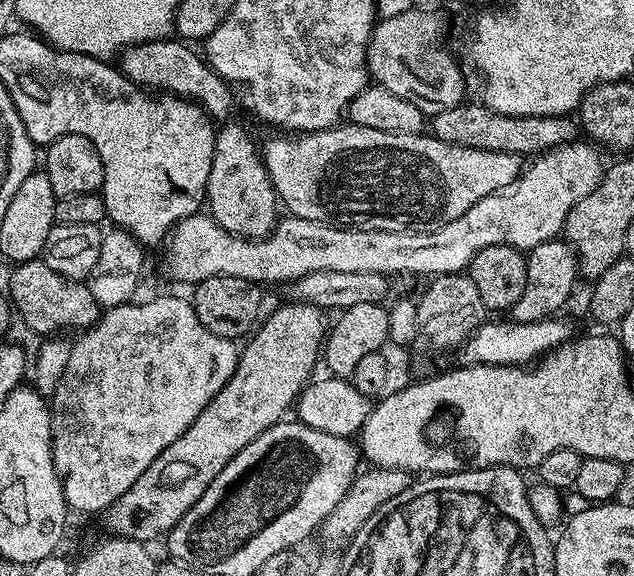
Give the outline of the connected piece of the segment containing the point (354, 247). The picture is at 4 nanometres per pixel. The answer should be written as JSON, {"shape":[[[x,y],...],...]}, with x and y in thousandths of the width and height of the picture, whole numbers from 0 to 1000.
{"shape":[[[902,245],[886,255],[872,255],[845,267],[830,285],[828,295],[819,302],[797,328],[776,339],[759,342],[746,363],[740,363],[721,384],[708,384],[708,391],[696,391],[688,401],[571,401],[555,394],[524,394],[521,387],[481,384],[475,377],[454,372],[453,380],[442,378],[418,415],[382,415],[377,408],[361,405],[342,391],[331,372],[315,370],[292,377],[262,417],[263,470],[282,491],[306,495],[330,481],[353,477],[355,481],[380,481],[394,491],[420,495],[420,491],[454,493],[457,488],[491,476],[500,469],[532,469],[539,474],[595,474],[621,481],[621,477],[722,477],[735,472],[743,462],[746,446],[774,425],[800,425],[817,429],[820,436],[836,438],[839,429],[877,413],[888,401],[891,384],[897,377],[897,363],[916,349],[916,342],[929,342],[935,328],[950,314],[954,302],[953,264],[937,247],[913,248]]]}

